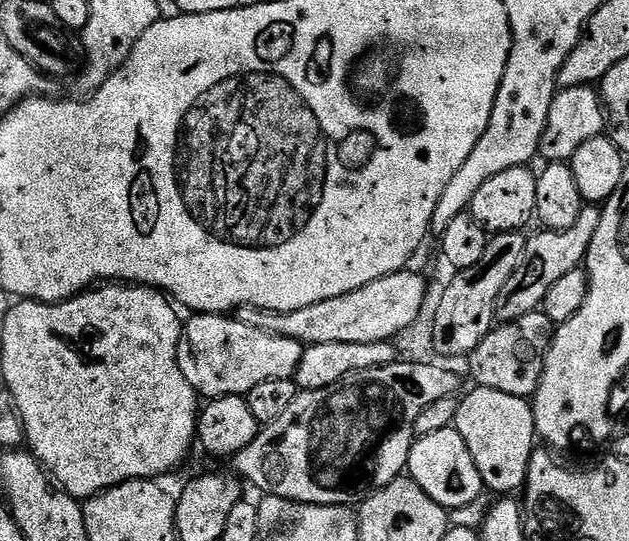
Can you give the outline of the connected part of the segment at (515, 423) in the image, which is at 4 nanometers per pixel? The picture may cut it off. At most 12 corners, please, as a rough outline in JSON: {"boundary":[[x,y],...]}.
{"boundary":[[475,386],[452,425],[482,485],[521,492],[536,450],[531,400]]}

